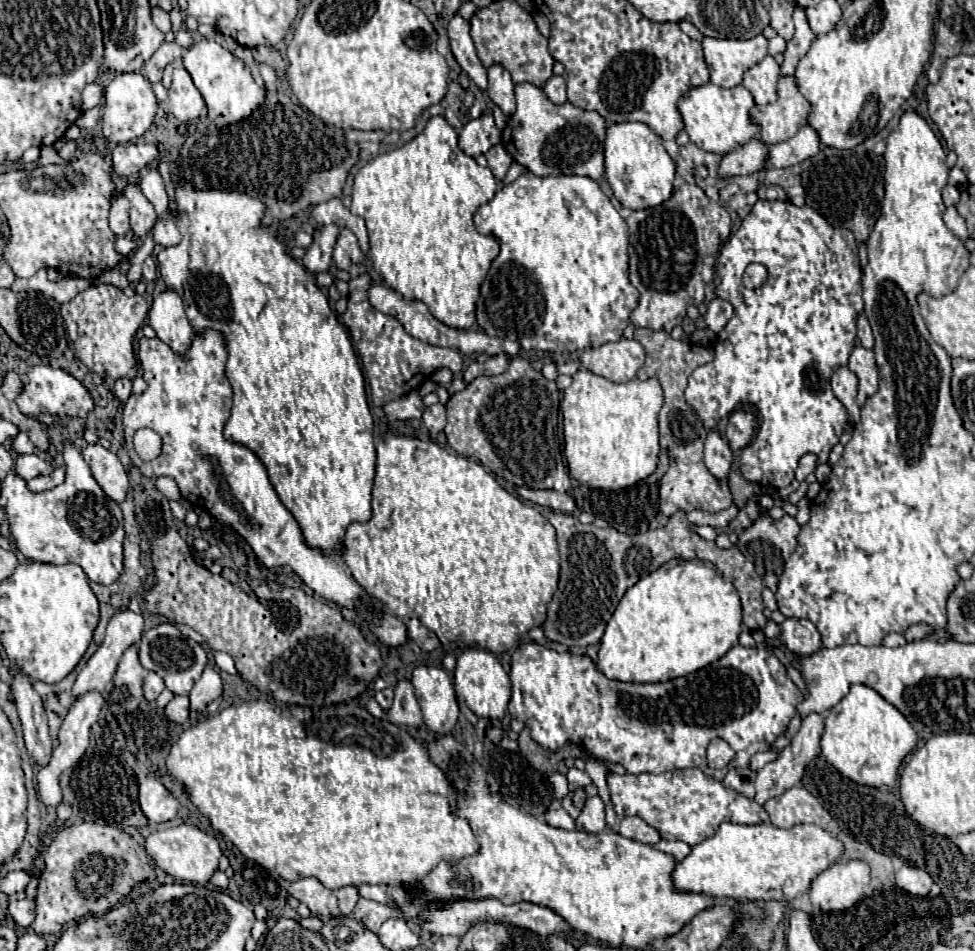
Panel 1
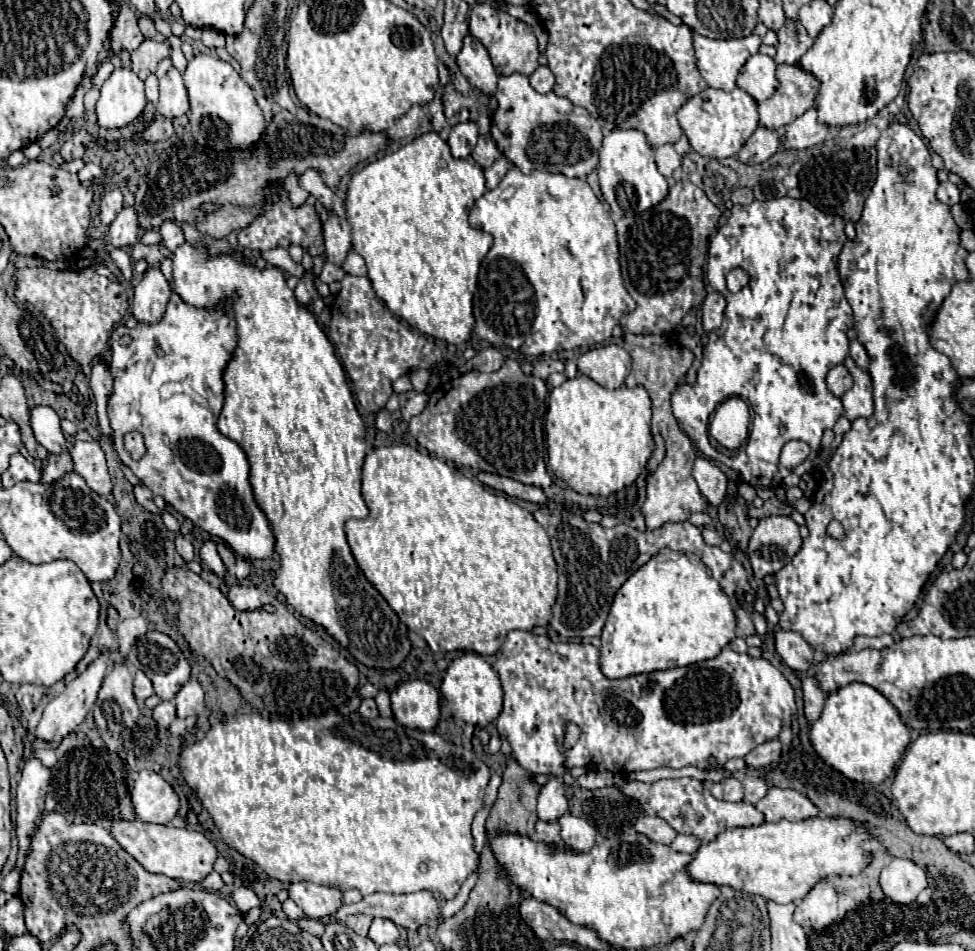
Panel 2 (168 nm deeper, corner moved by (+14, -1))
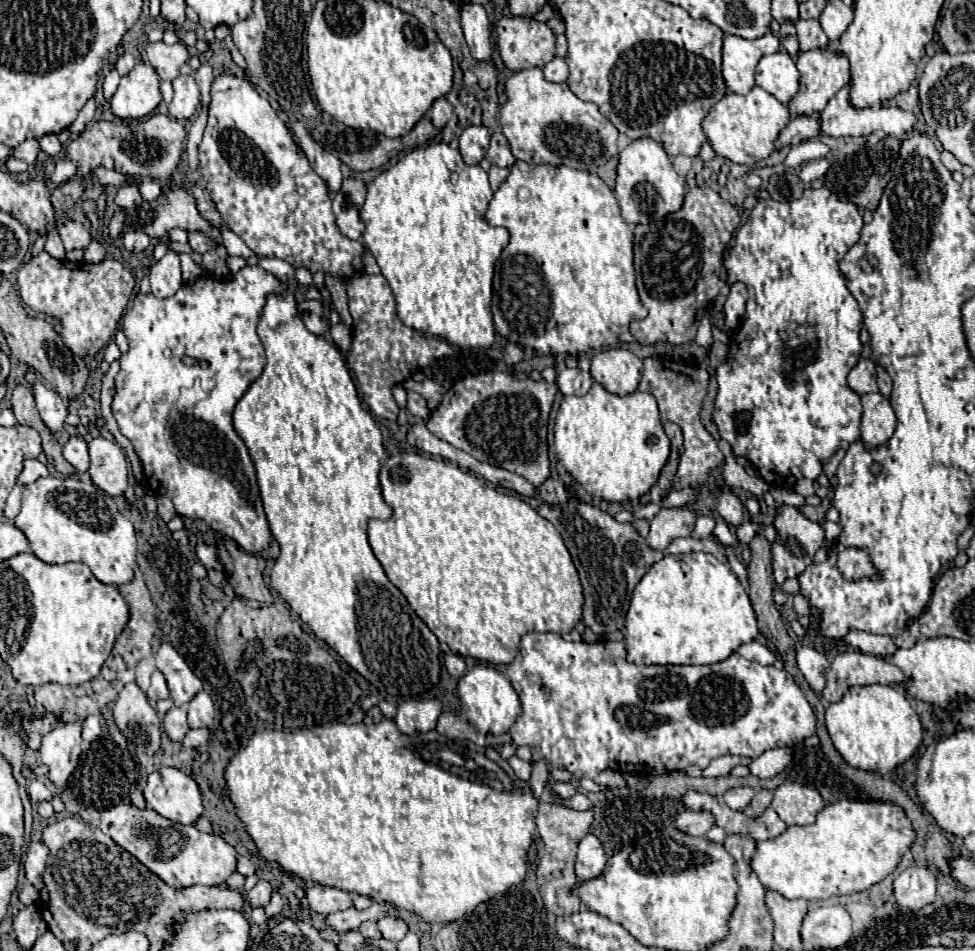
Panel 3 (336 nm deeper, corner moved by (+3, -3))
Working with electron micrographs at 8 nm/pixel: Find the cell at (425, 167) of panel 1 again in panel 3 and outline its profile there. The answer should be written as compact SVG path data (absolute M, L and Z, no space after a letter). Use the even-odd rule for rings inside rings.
M447 143L417 147L399 159L393 167L379 173L367 185L367 199L361 209L365 223L363 245L377 259L383 277L393 289L397 315L407 325L427 335L437 335L459 347L491 347L495 327L491 319L491 281L493 267L509 233L503 227L491 227L485 221L487 203L493 191L487 173L479 165L465 165L461 153Z

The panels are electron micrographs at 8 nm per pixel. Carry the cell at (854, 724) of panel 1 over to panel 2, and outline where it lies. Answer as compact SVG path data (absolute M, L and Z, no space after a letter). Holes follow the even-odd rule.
M850 683L846 687L840 687L838 691L830 693L826 699L826 705L822 709L822 715L812 723L810 729L810 741L818 755L832 765L836 771L844 773L852 781L864 781L864 783L882 783L896 767L900 757L904 755L908 743L910 743L910 731L900 719L898 709L874 687L866 683Z

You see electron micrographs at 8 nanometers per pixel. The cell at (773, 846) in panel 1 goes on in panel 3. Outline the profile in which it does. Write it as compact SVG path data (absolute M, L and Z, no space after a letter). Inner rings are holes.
M839 801L839 803L829 803L825 805L823 811L819 811L817 821L813 825L791 825L787 827L781 835L777 835L775 839L767 839L767 841L757 841L755 843L755 855L751 857L751 869L757 873L759 881L763 883L763 887L781 893L785 899L807 899L807 901L823 901L829 899L831 895L849 895L849 893L857 893L863 889L869 889L871 885L879 883L881 879L885 879L889 873L893 873L893 869L897 867L897 863L901 861L901 855L911 847L915 839L915 831L909 823L909 819L903 815L903 811L899 811L899 807L891 805L891 803L863 803L863 801Z

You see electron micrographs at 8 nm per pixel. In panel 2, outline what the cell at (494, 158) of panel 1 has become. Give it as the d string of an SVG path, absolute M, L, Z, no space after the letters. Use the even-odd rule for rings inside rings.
M490 135L478 137L478 145L474 147L472 157L474 157L474 161L476 161L482 169L490 167L490 165L498 159L498 155L500 155L500 151L498 151L498 147L496 147L496 143L494 143L494 139L492 139Z

